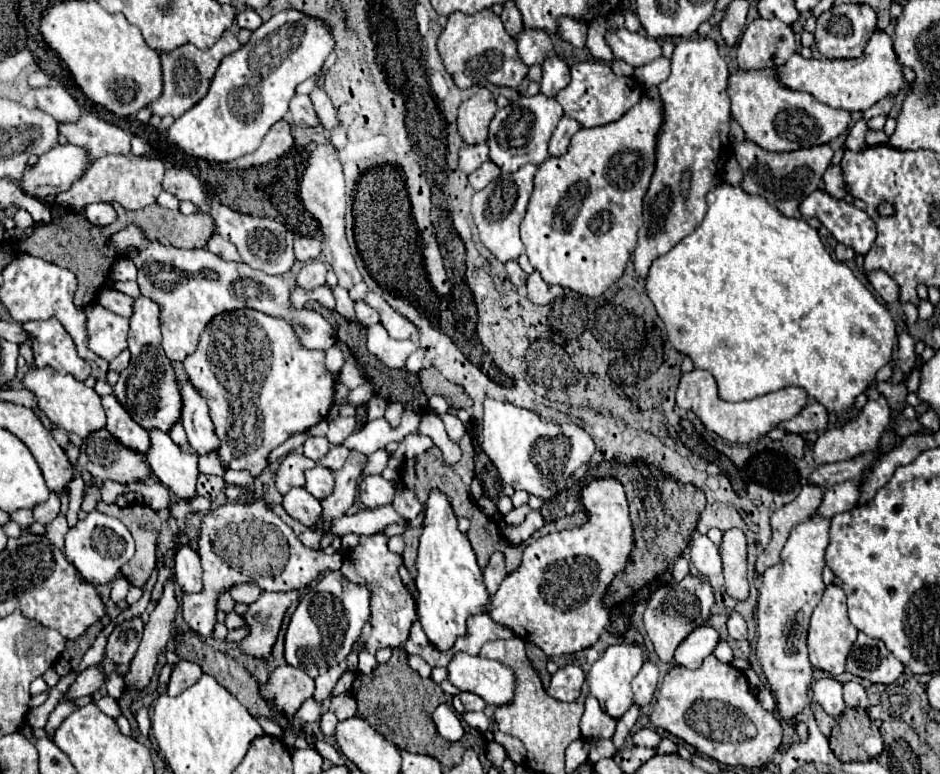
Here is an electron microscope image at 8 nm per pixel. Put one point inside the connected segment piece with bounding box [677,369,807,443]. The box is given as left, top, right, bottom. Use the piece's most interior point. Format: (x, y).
(742, 422)

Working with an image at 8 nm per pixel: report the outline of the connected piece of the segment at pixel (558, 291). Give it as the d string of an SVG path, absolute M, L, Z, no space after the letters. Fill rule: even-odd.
M535 271L529 275L527 279L527 297L537 303L537 305L547 305L551 301L555 301L557 297L563 295L563 287L559 285L549 285L543 281L543 277Z

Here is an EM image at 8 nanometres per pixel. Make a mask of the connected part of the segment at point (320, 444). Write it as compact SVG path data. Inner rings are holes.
M309 437L305 443L303 443L303 455L313 459L313 461L321 461L323 455L329 451L329 441L325 437Z

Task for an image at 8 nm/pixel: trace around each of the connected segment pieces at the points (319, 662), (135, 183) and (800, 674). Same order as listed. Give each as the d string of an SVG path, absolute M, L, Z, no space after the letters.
M327 571L317 583L309 585L289 621L285 635L285 661L303 669L313 679L345 659L359 639L369 619L369 591L347 581L341 571Z
M105 155L97 159L91 169L85 173L81 181L71 185L71 189L57 193L53 203L63 209L79 209L89 203L119 203L125 209L143 209L157 201L161 193L161 179L163 179L165 163L161 159L149 157L135 157L135 155Z
M819 515L811 517L811 521L799 523L793 527L783 551L781 561L769 567L761 575L759 585L759 603L757 603L757 657L763 669L763 675L773 689L777 709L783 719L791 721L807 701L807 689L813 679L813 667L807 657L807 629L809 617L819 603L825 583L821 579L825 567L825 549L829 545L829 519L819 519Z

